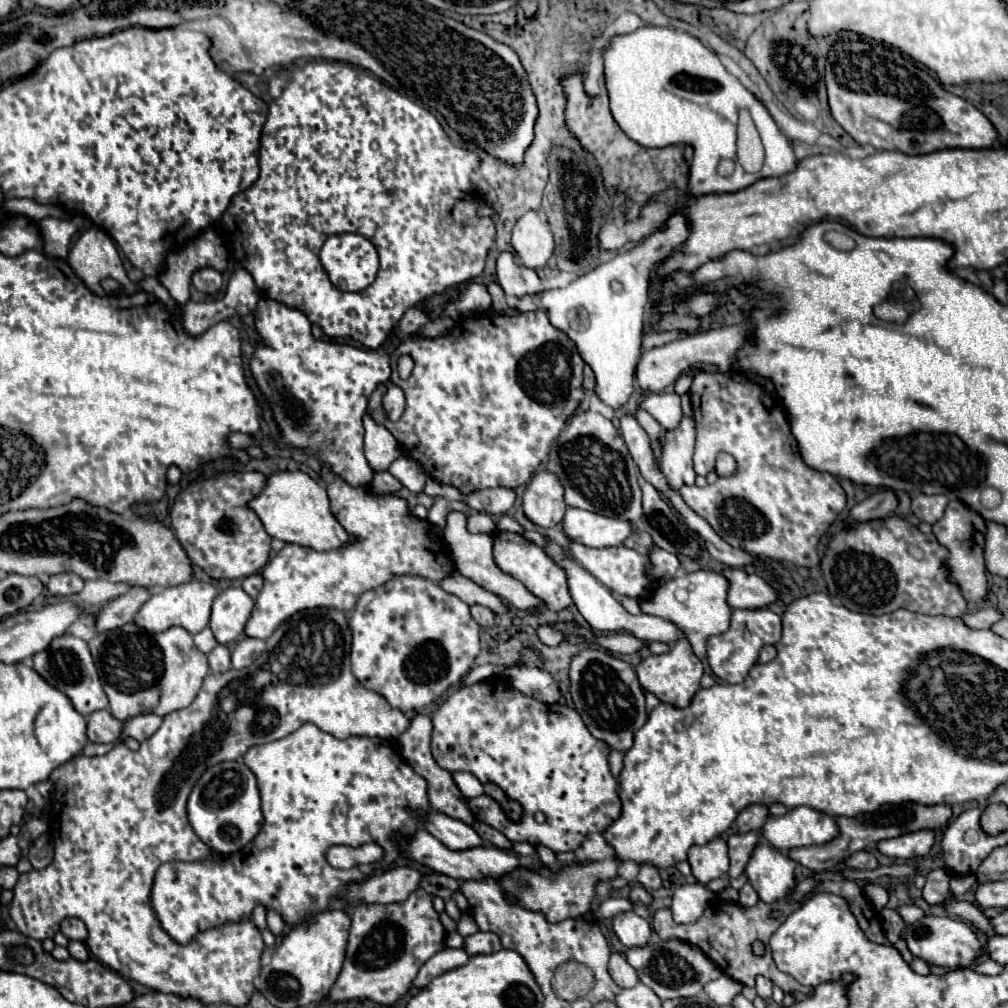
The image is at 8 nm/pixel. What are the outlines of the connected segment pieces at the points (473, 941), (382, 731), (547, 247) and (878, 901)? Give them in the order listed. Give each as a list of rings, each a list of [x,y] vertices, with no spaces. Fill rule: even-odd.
[[[477,931],[469,937],[465,937],[465,945],[463,949],[469,953],[469,955],[489,955],[489,953],[495,953],[501,949],[501,941],[495,933],[483,933],[483,931]]]
[[[321,607],[299,611],[283,621],[265,643],[265,653],[251,667],[241,671],[229,669],[219,677],[207,675],[195,701],[185,709],[169,713],[163,719],[161,727],[151,735],[151,739],[145,739],[141,743],[139,751],[131,751],[123,743],[117,743],[109,753],[101,757],[73,757],[51,773],[55,791],[49,835],[53,837],[55,855],[51,865],[47,865],[45,869],[31,869],[29,873],[19,875],[9,907],[9,915],[23,935],[43,941],[59,931],[61,919],[79,917],[89,931],[85,943],[91,955],[109,969],[121,973],[125,979],[133,979],[155,991],[195,997],[207,1005],[245,1005],[253,993],[253,979],[259,973],[259,959],[265,947],[261,931],[257,929],[253,919],[207,929],[205,933],[197,933],[189,943],[181,945],[173,941],[169,933],[165,933],[165,929],[161,929],[151,907],[151,887],[155,871],[167,861],[219,861],[219,855],[213,853],[193,833],[187,821],[187,797],[201,773],[209,765],[237,759],[251,745],[263,745],[281,739],[297,731],[303,723],[315,723],[319,729],[331,733],[337,739],[347,739],[353,735],[397,739],[411,723],[411,727],[399,737],[397,743],[407,763],[421,777],[425,777],[431,809],[473,825],[473,813],[467,805],[467,799],[455,785],[453,773],[439,765],[431,769],[431,721],[425,715],[417,715],[413,721],[409,721],[401,711],[389,707],[385,701],[373,703],[373,699],[381,695],[365,689],[353,677],[349,663],[349,619],[343,611]],[[261,671],[267,671],[265,683],[259,679]]]
[[[535,211],[525,213],[517,221],[511,245],[515,249],[519,265],[529,269],[545,267],[553,255],[553,235],[549,231],[549,225],[543,223]]]
[[[865,885],[865,895],[871,899],[871,903],[879,909],[885,907],[887,903],[887,889],[885,887],[879,887],[879,885]]]

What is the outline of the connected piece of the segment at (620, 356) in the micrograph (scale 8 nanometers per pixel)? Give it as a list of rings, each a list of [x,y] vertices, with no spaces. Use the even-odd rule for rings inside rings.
[[[671,211],[661,229],[649,235],[635,249],[621,251],[615,259],[601,263],[597,269],[585,273],[563,289],[541,291],[513,301],[519,311],[545,311],[551,325],[575,341],[583,361],[589,363],[595,373],[597,397],[611,409],[623,407],[633,393],[635,365],[641,357],[643,315],[649,301],[649,271],[659,259],[663,259],[663,255],[669,255],[683,245],[689,239],[689,233],[689,219],[681,211]]]

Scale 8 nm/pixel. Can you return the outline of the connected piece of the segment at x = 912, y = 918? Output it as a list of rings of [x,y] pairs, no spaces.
[[[899,905],[895,911],[903,917],[903,921],[905,921],[907,925],[909,925],[909,923],[915,923],[917,919],[923,917],[923,911],[921,911],[919,907],[915,907],[915,905]]]

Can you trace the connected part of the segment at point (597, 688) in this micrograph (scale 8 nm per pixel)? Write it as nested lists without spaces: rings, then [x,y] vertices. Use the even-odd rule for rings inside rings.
[[[585,649],[571,661],[571,699],[593,737],[605,741],[613,751],[625,753],[633,745],[633,733],[647,721],[645,695],[633,667],[603,649]]]

